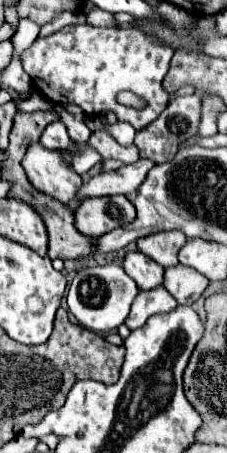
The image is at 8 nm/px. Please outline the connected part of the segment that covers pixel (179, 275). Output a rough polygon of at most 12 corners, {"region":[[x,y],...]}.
{"region":[[166,269],[164,287],[178,305],[192,305],[208,287],[196,269]]}

